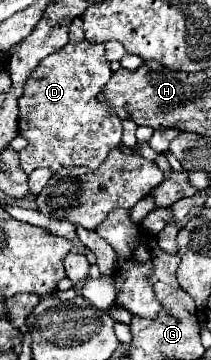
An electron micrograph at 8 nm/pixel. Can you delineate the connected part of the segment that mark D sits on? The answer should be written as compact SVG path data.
M75 19L71 23L69 43L45 57L25 83L25 93L19 99L19 135L29 139L27 149L19 153L25 173L37 167L53 171L63 167L99 169L107 153L121 143L121 121L111 113L109 105L97 101L99 91L111 79L105 45L83 41L81 19Z

